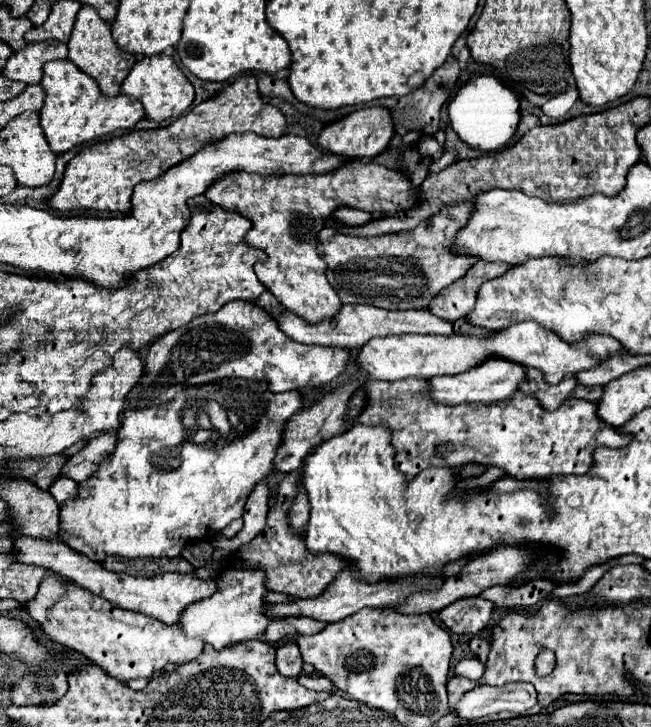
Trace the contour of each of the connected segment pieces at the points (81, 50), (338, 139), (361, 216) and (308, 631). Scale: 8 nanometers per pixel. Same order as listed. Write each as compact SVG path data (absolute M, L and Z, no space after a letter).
M82 5L82 9L78 11L78 17L76 17L74 29L72 29L72 37L68 41L68 49L70 49L68 59L72 63L76 63L84 73L88 73L98 83L102 95L106 95L106 97L120 93L122 81L130 73L132 65L136 63L134 55L122 51L114 43L112 33L110 33L110 25L106 21L102 21L100 15L96 13L96 9L92 9L90 5Z
M364 107L358 109L346 117L342 117L340 121L328 125L320 137L318 137L318 145L334 155L342 155L346 159L370 159L380 155L386 147L388 141L394 135L394 125L392 125L392 117L388 113L388 109L384 107Z
M340 207L332 217L342 225L360 225L360 223L366 223L372 219L370 213L364 213L364 211L352 209L352 207Z
M286 617L286 619L274 619L272 625L268 625L264 639L268 643L278 643L282 639L296 639L298 635L312 635L320 633L328 623L316 621L310 617Z

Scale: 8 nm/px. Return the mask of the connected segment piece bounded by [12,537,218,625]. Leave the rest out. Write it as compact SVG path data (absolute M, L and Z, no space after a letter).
M16 537L12 545L12 553L16 553L16 563L26 563L26 565L38 565L48 571L54 571L62 575L64 579L72 579L74 583L82 585L84 589L112 601L118 607L138 611L150 617L156 617L168 625L176 623L180 619L180 613L206 597L210 597L212 591L218 589L218 579L200 579L196 573L164 573L156 577L132 577L132 575L116 575L112 571L106 571L102 563L96 563L82 553L76 553L74 549L68 549L68 545L60 541L36 541L32 537Z

